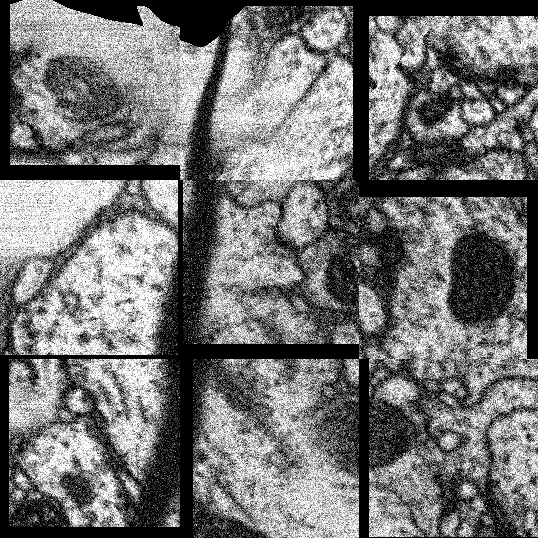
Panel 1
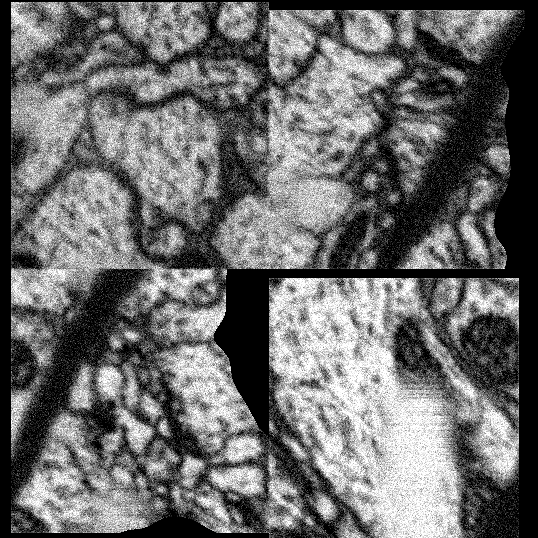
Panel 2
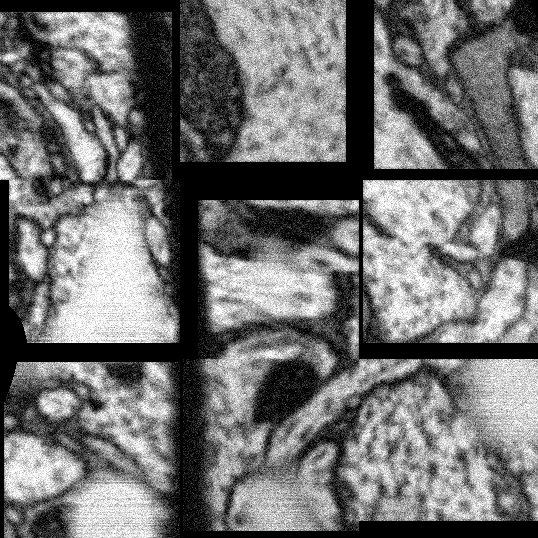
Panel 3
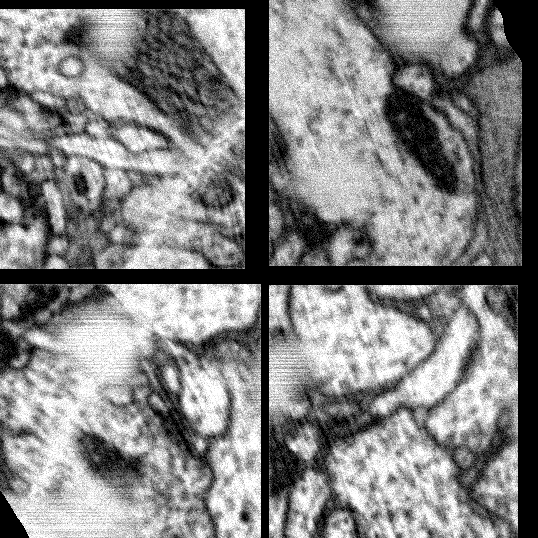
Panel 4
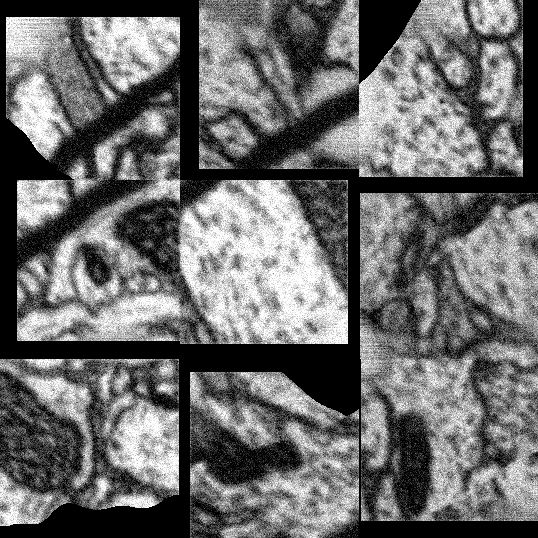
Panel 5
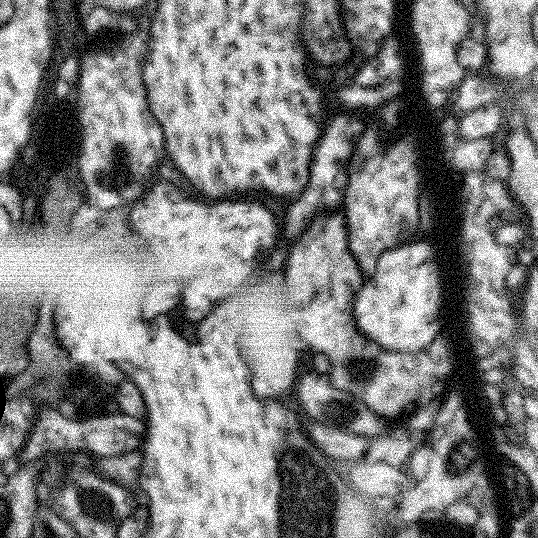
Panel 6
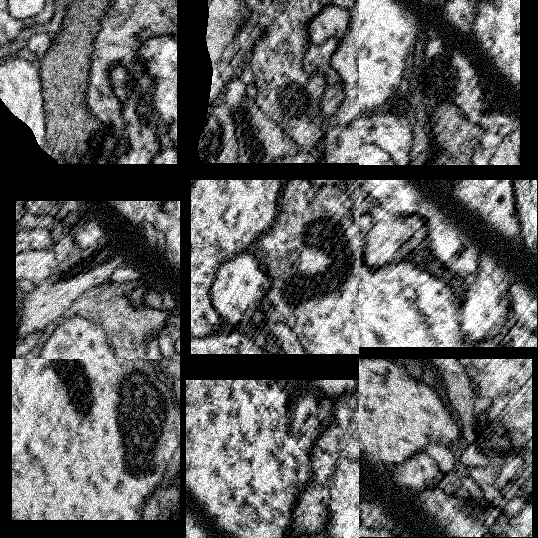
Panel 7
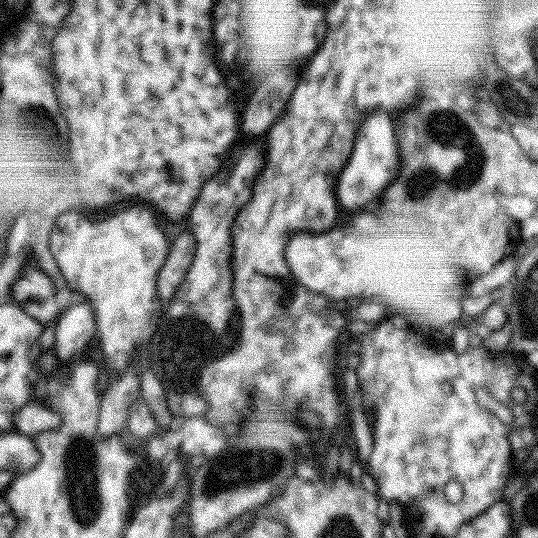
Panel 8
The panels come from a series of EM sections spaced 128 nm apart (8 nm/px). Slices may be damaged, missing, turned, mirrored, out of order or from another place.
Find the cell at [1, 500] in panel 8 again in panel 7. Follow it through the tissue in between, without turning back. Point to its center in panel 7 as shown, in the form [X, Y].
[317, 60]

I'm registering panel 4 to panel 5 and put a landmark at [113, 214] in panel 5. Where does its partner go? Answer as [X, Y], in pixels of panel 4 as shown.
[39, 210]

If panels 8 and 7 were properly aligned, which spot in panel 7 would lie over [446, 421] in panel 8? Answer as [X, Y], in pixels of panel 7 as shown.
[173, 237]

